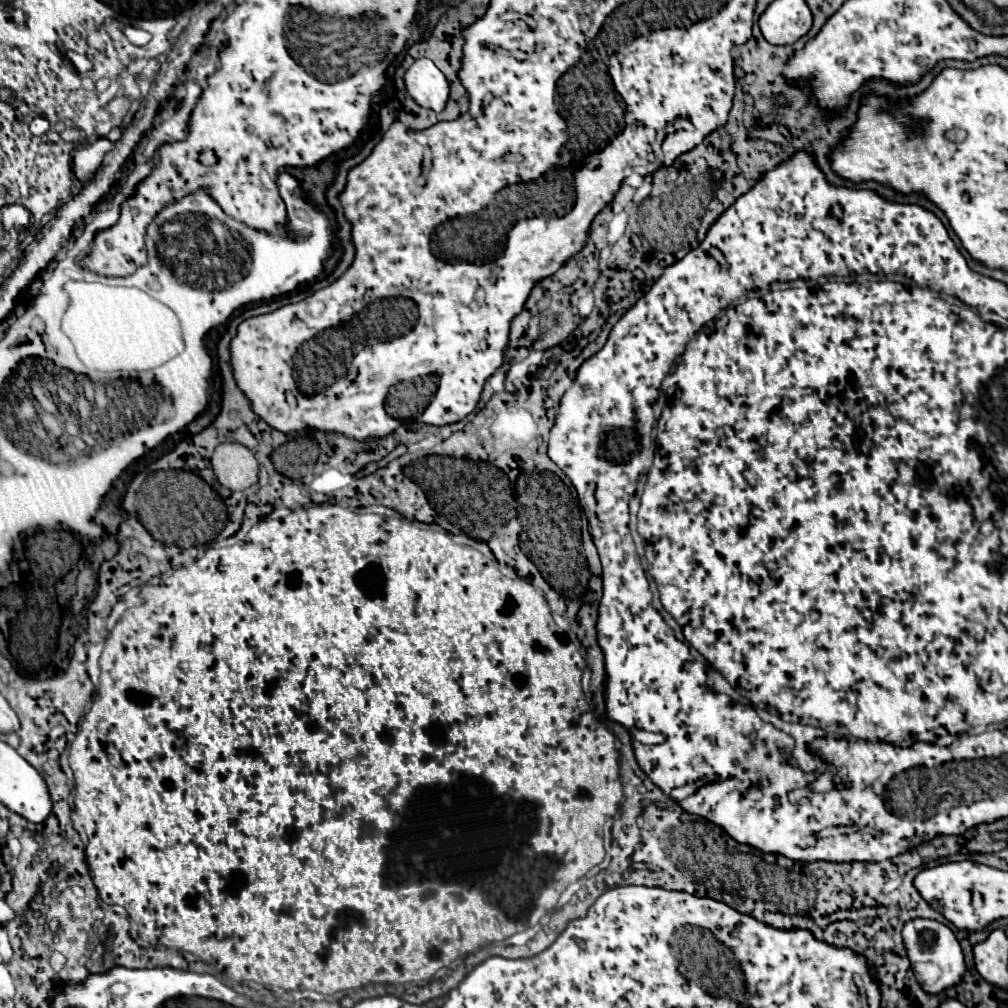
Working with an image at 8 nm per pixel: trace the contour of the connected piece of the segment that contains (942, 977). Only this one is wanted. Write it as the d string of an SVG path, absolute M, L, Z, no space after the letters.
M912 919L904 925L902 937L904 937L904 947L908 951L908 959L912 963L912 971L926 993L938 995L948 987L960 983L966 971L966 963L964 963L962 947L956 935L950 931L950 927L932 919Z

